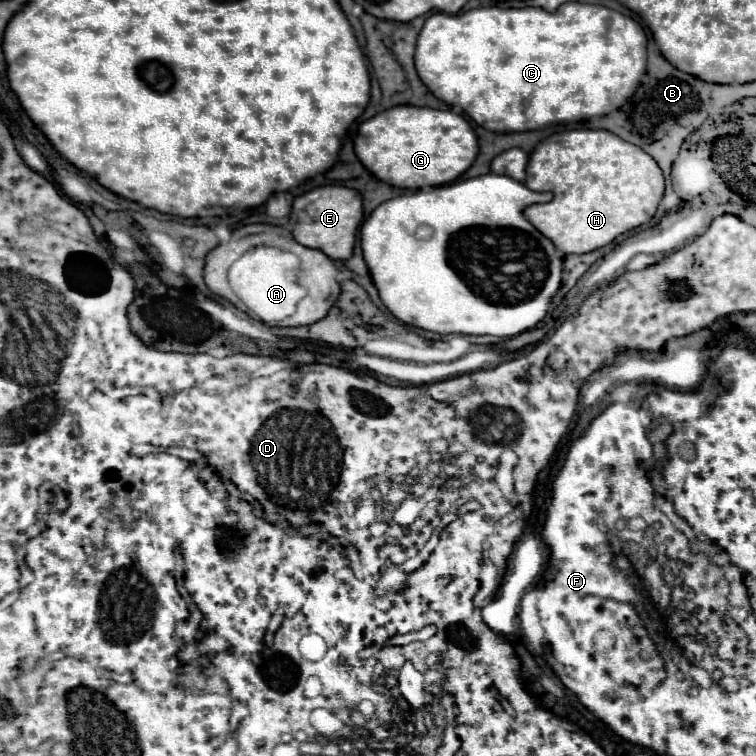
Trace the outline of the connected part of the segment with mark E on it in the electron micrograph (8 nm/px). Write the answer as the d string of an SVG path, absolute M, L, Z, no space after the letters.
M322 186L322 188L316 188L316 190L304 194L304 196L298 196L294 200L292 214L290 214L290 224L294 226L294 230L292 230L294 238L302 246L318 248L332 260L348 260L352 256L352 248L354 248L354 242L356 242L356 230L358 230L362 218L364 218L362 194L358 190L346 188L346 186Z

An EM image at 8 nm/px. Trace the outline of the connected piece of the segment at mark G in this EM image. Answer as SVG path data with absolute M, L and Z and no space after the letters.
M394 106L364 120L354 138L360 162L382 182L396 188L442 186L462 176L478 156L478 140L460 112L416 106Z

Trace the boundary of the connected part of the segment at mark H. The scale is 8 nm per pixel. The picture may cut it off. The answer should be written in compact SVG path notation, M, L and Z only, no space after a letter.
M570 130L548 136L530 154L526 168L526 186L536 192L552 190L554 194L554 198L546 204L528 206L524 212L528 220L548 240L552 240L562 254L586 254L652 220L664 194L664 174L658 164L654 164L654 158L650 154L608 130Z

